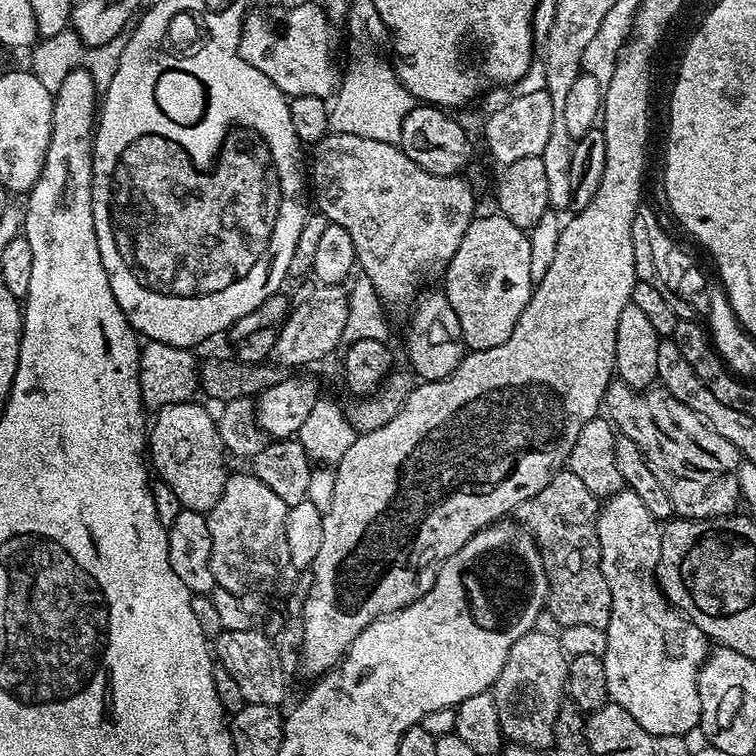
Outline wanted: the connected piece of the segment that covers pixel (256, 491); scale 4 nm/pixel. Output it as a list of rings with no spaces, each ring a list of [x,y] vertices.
[[[233,471],[222,490],[222,498],[218,498],[218,506],[207,512],[210,526],[210,570],[214,570],[216,587],[230,590],[230,594],[240,597],[249,609],[256,610],[260,600],[268,600],[279,592],[284,592],[292,584],[292,579],[298,576],[298,569],[290,562],[290,545],[286,543],[286,514],[290,505],[282,502],[266,482],[247,471]]]

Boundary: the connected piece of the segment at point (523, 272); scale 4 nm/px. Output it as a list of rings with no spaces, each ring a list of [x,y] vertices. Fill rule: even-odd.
[[[501,214],[477,215],[465,230],[442,279],[443,294],[450,306],[454,306],[454,314],[458,314],[465,345],[477,352],[490,346],[502,346],[532,297],[534,282],[530,278],[528,232]]]

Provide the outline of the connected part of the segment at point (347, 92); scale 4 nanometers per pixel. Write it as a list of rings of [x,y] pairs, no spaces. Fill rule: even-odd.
[[[360,56],[348,68],[348,73],[343,73],[334,99],[330,104],[328,126],[333,132],[342,134],[358,134],[358,138],[374,138],[374,142],[386,142],[399,145],[402,134],[402,122],[406,122],[406,114],[414,107],[414,98],[401,86],[400,81],[394,78],[391,67],[378,64],[372,56]]]

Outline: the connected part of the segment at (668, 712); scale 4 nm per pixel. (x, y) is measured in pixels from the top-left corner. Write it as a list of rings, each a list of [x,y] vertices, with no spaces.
[[[621,490],[603,501],[600,516],[596,520],[600,543],[602,574],[610,586],[612,613],[606,629],[606,650],[602,657],[606,670],[606,686],[611,703],[627,710],[653,738],[664,735],[685,736],[700,723],[700,699],[698,698],[698,674],[710,651],[708,637],[683,616],[679,608],[672,607],[660,585],[656,583],[656,567],[660,565],[662,546],[661,521],[655,520],[638,499],[638,494]]]

